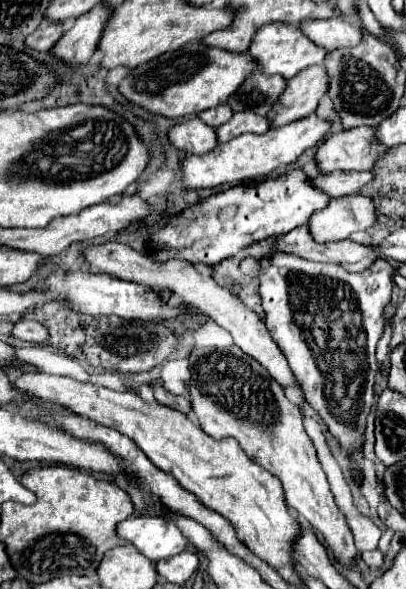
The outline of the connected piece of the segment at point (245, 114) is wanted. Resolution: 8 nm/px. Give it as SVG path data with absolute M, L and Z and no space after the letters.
M242 111L242 113L234 113L228 123L216 127L216 137L218 137L218 143L226 143L242 133L260 135L266 129L270 129L270 125L266 123L266 117L258 117L258 115L250 115L250 111Z

